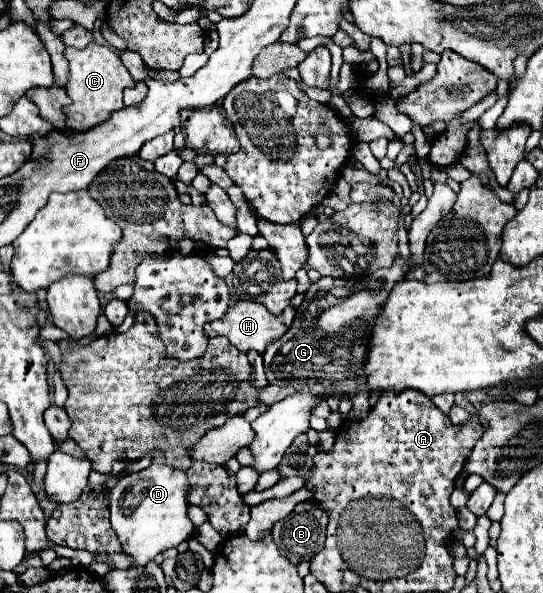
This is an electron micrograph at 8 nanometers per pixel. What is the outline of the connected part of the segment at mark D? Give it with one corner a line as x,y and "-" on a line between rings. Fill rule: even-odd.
151,464
145,470
131,472
129,476
121,478
117,486
109,492
111,526
119,536
123,552
135,558
133,564
145,566
163,550
177,548
183,540
193,536
195,526
187,516
189,508
187,494
189,494
187,474
163,464

